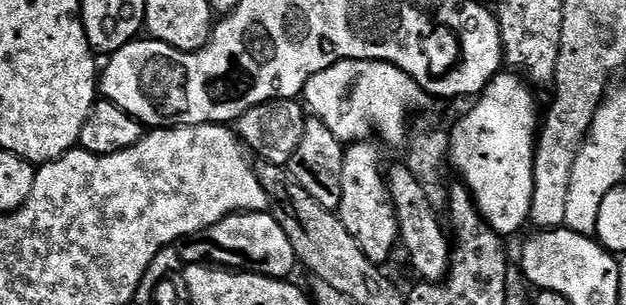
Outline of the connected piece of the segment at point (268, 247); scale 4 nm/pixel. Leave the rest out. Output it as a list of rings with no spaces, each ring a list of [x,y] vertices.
[[[269,210],[235,212],[231,216],[224,216],[219,222],[215,222],[215,226],[207,226],[178,240],[175,247],[185,266],[208,264],[230,270],[256,272],[258,276],[269,276],[272,280],[292,277],[292,272],[299,268],[295,249],[292,248],[287,233]]]

